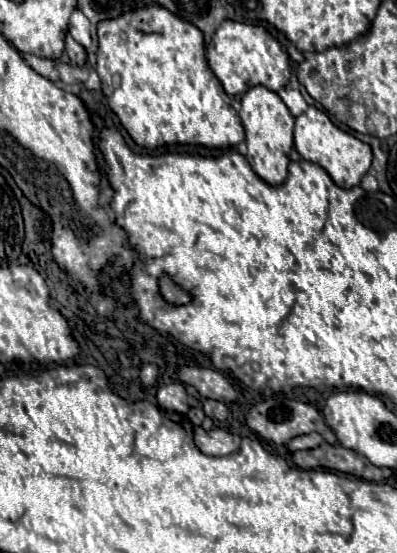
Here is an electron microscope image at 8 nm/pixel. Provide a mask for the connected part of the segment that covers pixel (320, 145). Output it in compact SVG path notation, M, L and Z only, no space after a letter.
M309 107L305 113L295 117L295 141L297 141L297 151L305 161L321 165L329 177L343 189L351 189L361 183L363 175L371 167L371 147L357 137L353 137L347 131L341 131L323 111L317 107Z

